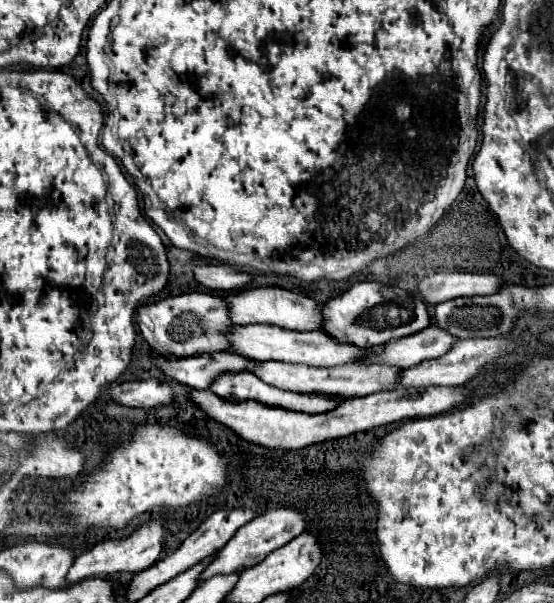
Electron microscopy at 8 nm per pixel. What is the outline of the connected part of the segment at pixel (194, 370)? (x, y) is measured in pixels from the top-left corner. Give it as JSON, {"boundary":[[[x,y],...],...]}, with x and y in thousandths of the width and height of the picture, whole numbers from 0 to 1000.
{"boundary":[[[386,585],[386,592],[336,592],[336,599],[300,599],[296,592],[278,589],[285,609],[300,625],[318,629],[347,645],[379,645],[379,638],[404,619],[437,619],[448,615],[451,605],[469,605],[451,592],[437,592],[430,585]]]}

